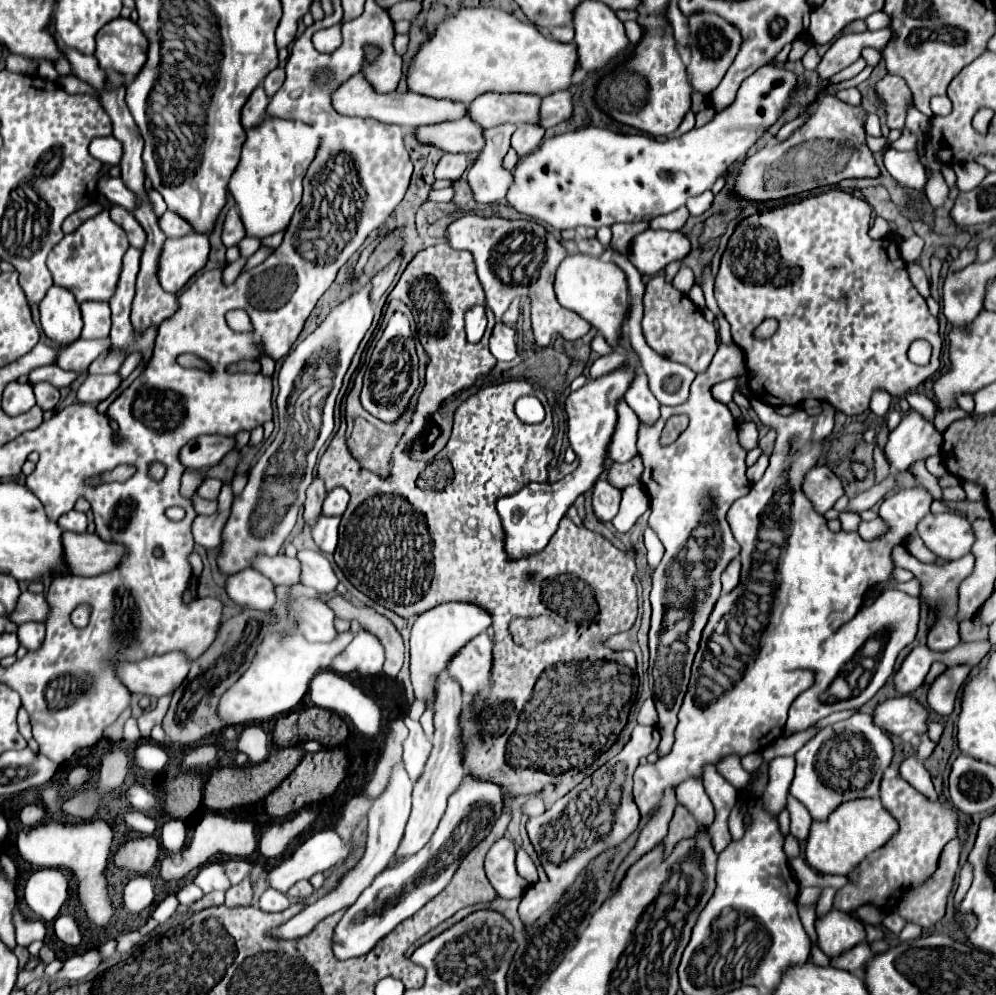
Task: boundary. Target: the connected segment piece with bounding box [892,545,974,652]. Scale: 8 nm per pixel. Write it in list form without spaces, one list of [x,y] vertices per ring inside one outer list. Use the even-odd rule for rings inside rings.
[[[900,545],[894,548],[892,559],[894,559],[895,564],[902,564],[903,568],[911,571],[914,577],[920,581],[920,599],[926,605],[926,609],[936,615],[927,636],[927,643],[931,647],[935,645],[935,651],[950,650],[960,642],[959,624],[958,619],[956,619],[956,613],[958,613],[958,585],[962,583],[962,579],[966,579],[972,573],[974,555],[968,553],[962,559],[950,561],[946,565],[926,565],[926,563],[921,563],[910,555],[907,549]]]

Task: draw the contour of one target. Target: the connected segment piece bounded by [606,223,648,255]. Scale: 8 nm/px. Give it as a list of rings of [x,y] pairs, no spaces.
[[[616,223],[612,225],[612,241],[606,251],[618,251],[618,253],[628,253],[632,237],[636,233],[642,233],[648,229],[648,223]]]

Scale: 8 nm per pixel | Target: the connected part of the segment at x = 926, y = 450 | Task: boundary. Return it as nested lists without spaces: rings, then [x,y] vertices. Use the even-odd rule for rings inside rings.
[[[910,409],[908,415],[902,415],[902,423],[888,435],[884,455],[890,469],[906,471],[916,461],[940,455],[940,449],[942,433]]]

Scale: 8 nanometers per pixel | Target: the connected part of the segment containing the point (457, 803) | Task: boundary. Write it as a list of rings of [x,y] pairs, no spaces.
[[[468,773],[460,787],[448,797],[446,813],[434,831],[432,839],[412,857],[398,863],[396,867],[384,869],[372,881],[370,887],[362,891],[358,901],[350,905],[334,929],[332,951],[336,959],[354,959],[370,953],[380,939],[394,931],[404,919],[420,911],[428,901],[432,901],[454,877],[460,861],[492,831],[492,825],[502,813],[504,797],[502,789],[492,781],[484,781]]]

